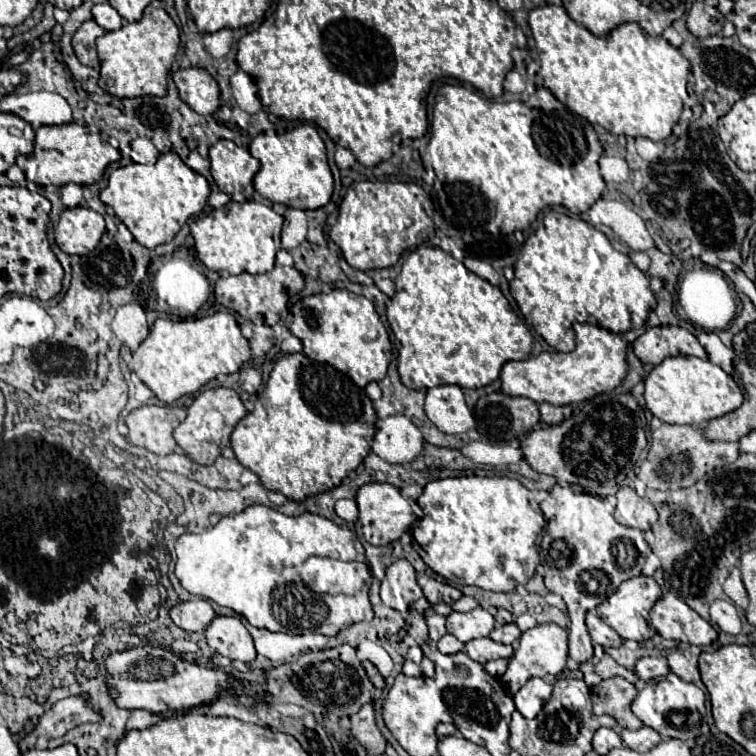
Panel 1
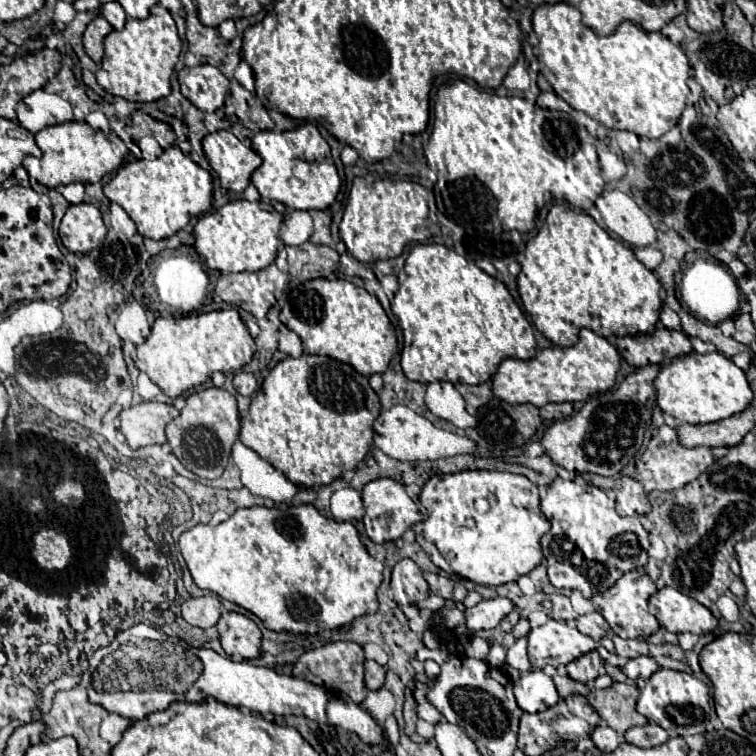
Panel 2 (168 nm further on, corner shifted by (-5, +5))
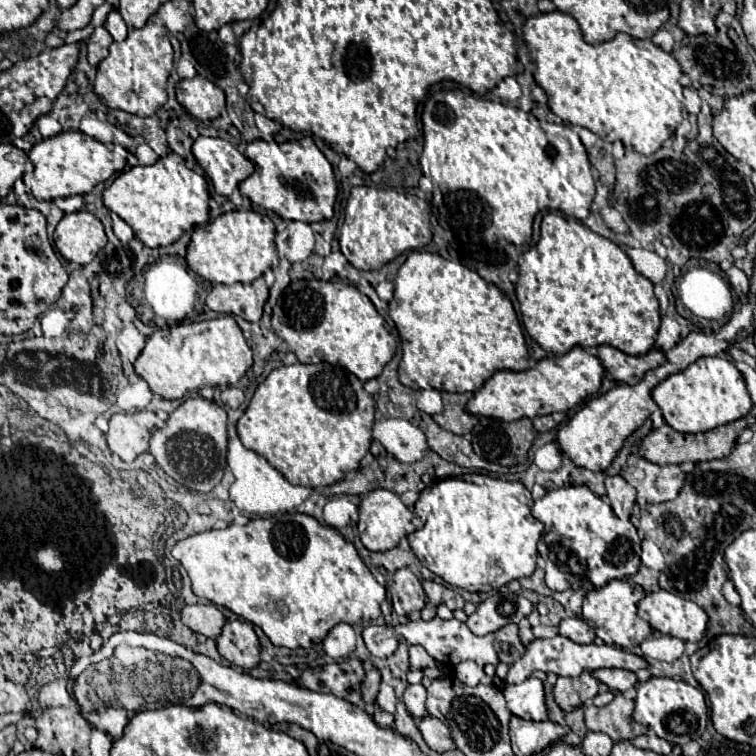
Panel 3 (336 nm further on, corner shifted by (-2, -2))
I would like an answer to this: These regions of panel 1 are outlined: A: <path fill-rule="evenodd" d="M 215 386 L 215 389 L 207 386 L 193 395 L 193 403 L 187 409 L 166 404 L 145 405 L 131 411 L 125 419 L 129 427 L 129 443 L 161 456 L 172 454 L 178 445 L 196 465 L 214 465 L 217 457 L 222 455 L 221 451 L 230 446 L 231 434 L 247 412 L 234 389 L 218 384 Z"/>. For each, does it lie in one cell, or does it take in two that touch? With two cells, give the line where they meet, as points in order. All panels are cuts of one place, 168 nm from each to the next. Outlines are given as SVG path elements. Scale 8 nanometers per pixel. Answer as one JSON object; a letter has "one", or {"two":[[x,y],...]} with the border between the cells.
{"A":{"two":[[186,409],[183,419],[171,433],[172,438],[177,444]]}}

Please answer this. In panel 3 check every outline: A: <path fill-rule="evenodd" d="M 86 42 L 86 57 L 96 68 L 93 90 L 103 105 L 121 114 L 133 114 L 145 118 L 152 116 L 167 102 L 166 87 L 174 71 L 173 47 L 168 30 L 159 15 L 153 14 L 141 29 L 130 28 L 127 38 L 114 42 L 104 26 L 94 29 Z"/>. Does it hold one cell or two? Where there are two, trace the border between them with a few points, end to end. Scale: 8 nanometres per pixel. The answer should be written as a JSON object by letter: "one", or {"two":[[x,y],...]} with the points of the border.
{"A":{"two":[[114,42],[108,47],[106,57],[96,65],[96,68]]}}

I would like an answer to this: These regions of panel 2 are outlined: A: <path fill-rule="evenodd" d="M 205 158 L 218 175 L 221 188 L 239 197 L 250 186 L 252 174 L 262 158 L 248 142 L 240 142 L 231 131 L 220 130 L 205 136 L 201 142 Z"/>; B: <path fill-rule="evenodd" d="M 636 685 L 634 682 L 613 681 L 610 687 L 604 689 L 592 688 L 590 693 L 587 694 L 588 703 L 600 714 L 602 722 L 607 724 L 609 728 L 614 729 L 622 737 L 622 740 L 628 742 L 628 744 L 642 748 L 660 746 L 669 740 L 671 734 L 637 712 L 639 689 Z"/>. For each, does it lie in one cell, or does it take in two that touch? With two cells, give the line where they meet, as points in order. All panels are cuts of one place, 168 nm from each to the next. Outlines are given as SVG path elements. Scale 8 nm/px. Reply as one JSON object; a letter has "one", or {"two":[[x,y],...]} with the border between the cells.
{"A":"one","B":{"two":[[649,721],[644,725],[630,727],[622,737]]}}

